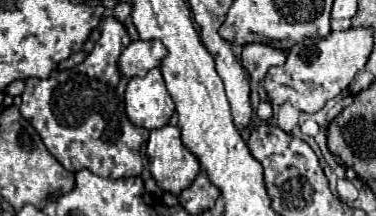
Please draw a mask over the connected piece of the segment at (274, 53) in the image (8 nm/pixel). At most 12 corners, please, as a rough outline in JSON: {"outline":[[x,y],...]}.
{"outline":[[248,43],[242,67],[260,81],[270,67],[282,65],[284,49]]}

